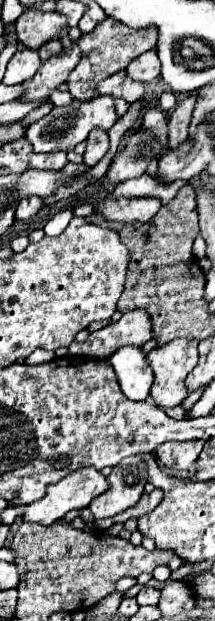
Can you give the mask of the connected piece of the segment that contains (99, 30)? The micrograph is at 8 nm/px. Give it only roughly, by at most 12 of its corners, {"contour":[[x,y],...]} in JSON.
{"contour":[[105,18],[77,42],[67,78],[75,100],[155,48],[157,28],[131,30]]}

